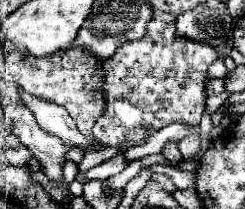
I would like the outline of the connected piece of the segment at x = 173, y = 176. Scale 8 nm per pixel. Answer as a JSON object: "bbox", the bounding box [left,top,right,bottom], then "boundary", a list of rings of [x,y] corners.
{"bbox":[152,165,196,190],"boundary":[[[152,165],[153,173],[161,173],[167,175],[177,190],[187,190],[196,187],[196,174],[192,172],[180,171],[168,165]]]}

